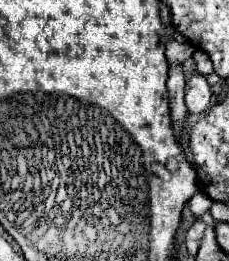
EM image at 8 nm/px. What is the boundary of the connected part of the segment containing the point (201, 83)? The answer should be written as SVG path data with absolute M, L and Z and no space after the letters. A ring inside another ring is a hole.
M194 73L188 81L186 81L186 107L190 113L204 113L210 105L210 85L206 81L204 75Z

